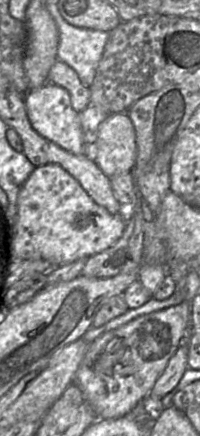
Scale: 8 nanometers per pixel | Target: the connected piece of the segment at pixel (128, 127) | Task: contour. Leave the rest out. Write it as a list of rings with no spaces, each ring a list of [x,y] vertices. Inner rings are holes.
[[[126,112],[109,114],[100,124],[92,158],[108,177],[131,172],[137,157],[133,123]]]

